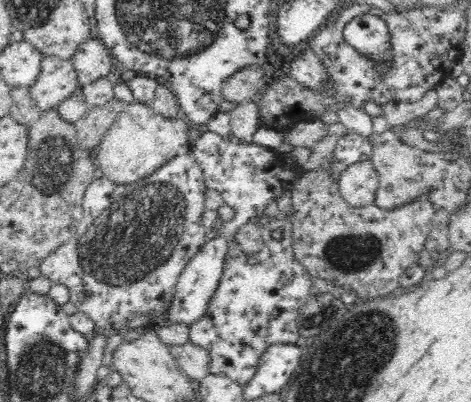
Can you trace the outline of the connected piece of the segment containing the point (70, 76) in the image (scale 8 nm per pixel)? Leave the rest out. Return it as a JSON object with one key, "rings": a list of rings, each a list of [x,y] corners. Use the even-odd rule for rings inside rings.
{"rings":[[[50,55],[43,57],[38,79],[28,89],[31,103],[45,111],[56,108],[80,87],[72,63]]]}

